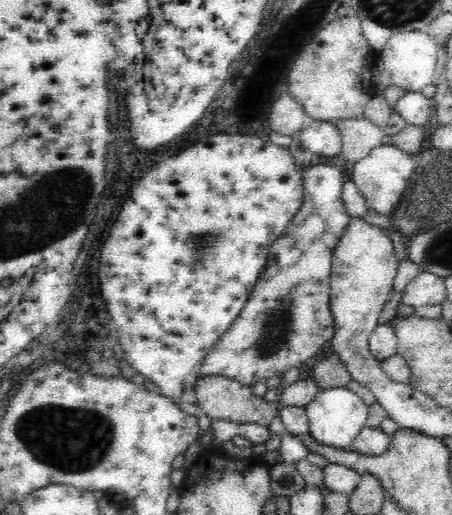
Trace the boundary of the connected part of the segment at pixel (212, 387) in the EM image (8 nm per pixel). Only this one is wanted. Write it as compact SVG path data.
M217 374L199 377L195 384L196 405L211 420L231 420L239 424L257 423L268 426L278 415L277 401L268 402L263 396L253 393L253 386L243 385L239 381Z

